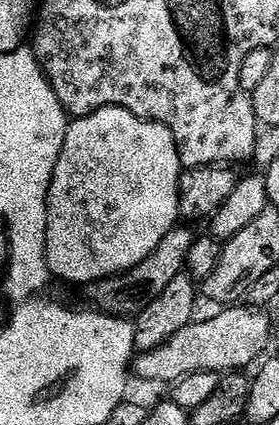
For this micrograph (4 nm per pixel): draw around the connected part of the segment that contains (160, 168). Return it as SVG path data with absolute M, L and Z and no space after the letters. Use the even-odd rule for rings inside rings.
M101 108L87 116L79 116L66 129L64 146L60 150L60 158L56 162L56 170L52 174L52 182L48 190L48 202L46 203L46 261L50 267L51 277L67 280L70 284L82 284L89 286L98 280L107 280L110 276L120 276L122 273L132 270L179 223L178 215L178 187L183 174L180 154L176 146L176 138L172 138L172 130L168 130L163 124L157 124L155 120L141 120L136 114L132 114L123 108Z

